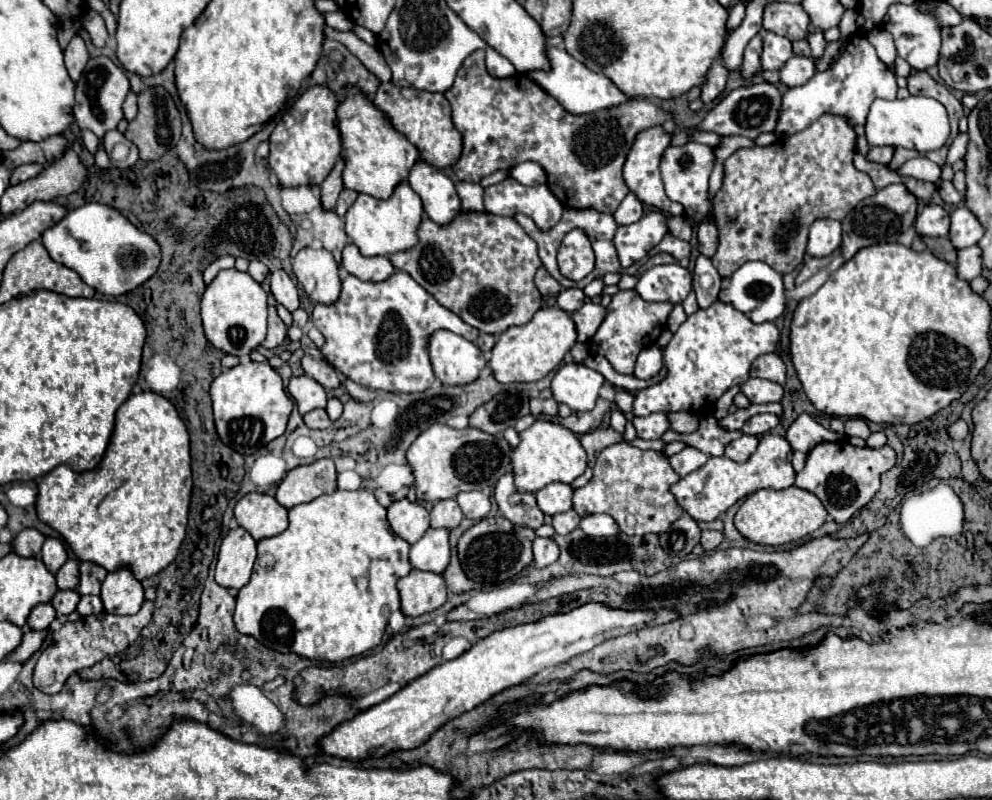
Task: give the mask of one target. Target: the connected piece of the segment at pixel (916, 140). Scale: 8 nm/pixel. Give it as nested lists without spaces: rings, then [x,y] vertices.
[[[907,97],[907,99],[875,99],[867,123],[865,123],[865,137],[869,145],[891,145],[891,147],[905,147],[915,149],[919,153],[941,149],[949,137],[949,113],[947,109],[933,97]]]

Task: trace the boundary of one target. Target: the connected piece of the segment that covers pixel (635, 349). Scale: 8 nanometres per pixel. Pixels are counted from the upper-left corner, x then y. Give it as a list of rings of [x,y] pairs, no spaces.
[[[635,289],[633,291],[619,291],[617,295],[613,295],[613,299],[607,307],[607,317],[601,323],[595,337],[591,339],[589,351],[593,355],[605,355],[617,373],[631,375],[639,351],[657,343],[657,337],[665,329],[665,321],[669,317],[671,309],[673,309],[671,303],[643,301]]]

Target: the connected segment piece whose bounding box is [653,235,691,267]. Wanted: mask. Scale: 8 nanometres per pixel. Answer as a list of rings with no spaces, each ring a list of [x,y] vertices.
[[[665,235],[663,241],[653,249],[655,249],[655,253],[665,251],[665,253],[673,255],[679,261],[679,265],[683,265],[683,267],[689,265],[689,251],[691,251],[691,247],[689,247],[687,241],[681,241],[681,239],[673,237],[673,235]]]

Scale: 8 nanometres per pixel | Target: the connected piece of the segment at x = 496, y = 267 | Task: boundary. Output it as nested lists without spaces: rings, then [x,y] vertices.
[[[463,211],[449,225],[437,225],[425,217],[421,221],[417,235],[419,235],[417,247],[391,255],[389,257],[391,263],[395,265],[395,269],[409,273],[443,307],[459,315],[471,327],[483,333],[501,335],[513,325],[529,323],[535,311],[541,307],[543,299],[533,283],[533,275],[541,267],[541,259],[537,255],[537,243],[523,231],[523,227],[517,221],[513,221],[513,217]]]

